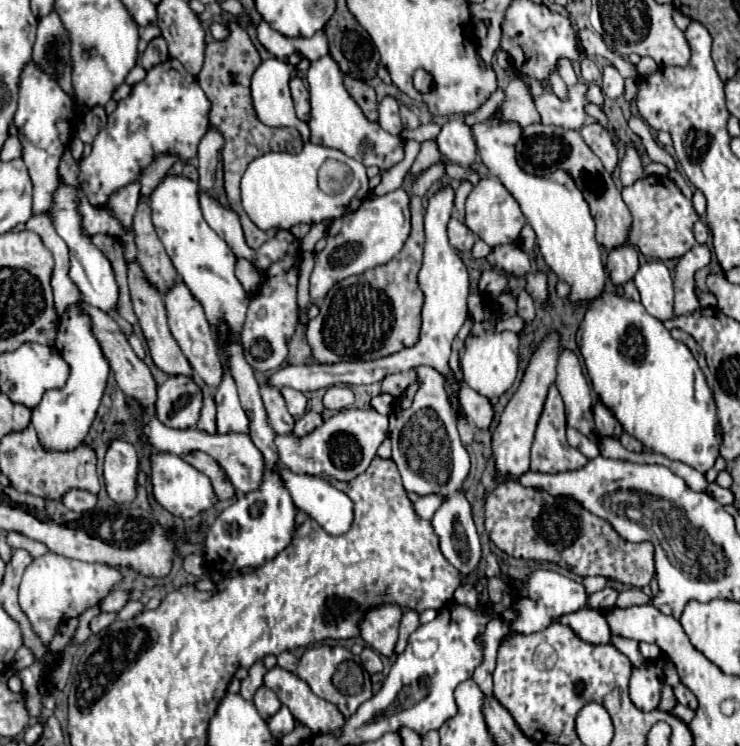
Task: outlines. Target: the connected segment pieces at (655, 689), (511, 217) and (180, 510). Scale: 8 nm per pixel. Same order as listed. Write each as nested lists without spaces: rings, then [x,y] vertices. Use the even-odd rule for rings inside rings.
[[[648,660],[646,668],[632,670],[630,678],[630,698],[636,708],[650,712],[658,708],[660,702],[660,688],[664,684],[664,672],[662,672],[664,660]]]
[[[482,178],[470,192],[466,200],[466,220],[464,224],[490,248],[502,246],[502,244],[518,244],[522,226],[526,224],[526,218],[520,210],[520,204],[516,198],[504,188],[504,184],[496,178]]]
[[[152,452],[148,458],[150,458],[150,468],[152,468],[152,472],[150,472],[152,496],[154,496],[156,504],[166,508],[170,514],[188,520],[188,518],[198,516],[204,510],[212,508],[214,502],[218,500],[208,476],[198,472],[194,466],[186,464],[180,456],[168,454],[168,452]]]

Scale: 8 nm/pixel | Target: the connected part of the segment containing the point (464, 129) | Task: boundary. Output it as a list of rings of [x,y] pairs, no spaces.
[[[462,118],[448,120],[442,126],[442,132],[438,134],[436,144],[446,160],[460,166],[470,166],[478,154],[472,128]]]

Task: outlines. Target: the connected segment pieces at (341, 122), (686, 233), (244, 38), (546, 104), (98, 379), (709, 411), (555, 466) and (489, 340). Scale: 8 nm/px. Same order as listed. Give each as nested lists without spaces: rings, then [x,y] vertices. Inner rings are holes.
[[[332,56],[318,58],[316,62],[310,64],[308,86],[310,86],[310,104],[312,104],[312,112],[308,120],[310,134],[312,134],[310,142],[340,150],[346,156],[356,158],[364,166],[378,166],[382,172],[392,168],[404,158],[404,145],[402,144],[398,149],[394,145],[396,143],[397,146],[400,139],[382,130],[378,122],[370,122],[360,110],[360,106],[350,98],[350,94],[344,88],[344,74],[336,66],[336,62],[332,62]],[[378,138],[380,138],[379,143]],[[376,143],[378,145],[387,143],[388,147],[376,147]],[[387,151],[389,151],[388,154]]]
[[[668,176],[640,178],[622,190],[622,198],[632,214],[628,242],[640,248],[646,258],[656,256],[658,260],[678,260],[696,246],[692,226],[698,220],[698,214],[692,208],[692,200],[686,198]]]
[[[236,20],[228,22],[228,32],[230,34],[226,40],[216,40],[210,46],[206,46],[206,62],[204,62],[202,72],[198,74],[198,84],[206,92],[208,100],[212,102],[210,124],[214,128],[218,128],[226,140],[224,150],[222,150],[222,158],[224,158],[224,188],[228,194],[230,208],[240,216],[246,244],[250,248],[258,248],[260,244],[270,240],[278,230],[272,228],[270,232],[264,232],[248,218],[248,214],[244,212],[244,208],[240,204],[240,178],[242,178],[246,166],[254,158],[258,158],[270,150],[272,152],[294,152],[294,154],[300,152],[302,150],[302,136],[296,128],[270,128],[258,120],[258,116],[252,108],[250,80],[252,80],[256,66],[260,66],[260,62],[262,62],[260,54],[254,48],[246,30]]]
[[[580,82],[568,90],[570,90],[568,102],[562,102],[554,92],[544,92],[542,96],[534,98],[542,124],[556,124],[572,130],[580,130],[584,126],[584,120],[588,116],[586,114],[588,84]]]
[[[68,306],[58,324],[56,336],[58,352],[70,364],[70,378],[64,388],[48,390],[42,396],[42,402],[32,408],[32,426],[36,424],[36,432],[44,448],[48,450],[72,450],[80,446],[94,422],[96,410],[100,406],[100,398],[106,388],[110,366],[102,356],[98,342],[90,332],[90,320],[80,312],[78,306]]]
[[[602,292],[588,304],[576,332],[576,344],[582,352],[594,392],[600,396],[602,404],[614,412],[630,436],[638,438],[648,450],[680,460],[702,474],[714,466],[720,456],[722,434],[718,432],[718,410],[706,378],[692,352],[682,342],[674,340],[662,322],[650,316],[640,302],[626,300],[616,292]]]
[[[552,384],[548,390],[548,398],[544,402],[544,410],[536,428],[536,438],[532,444],[532,462],[530,470],[532,472],[542,472],[542,474],[554,474],[554,472],[566,472],[566,470],[578,470],[582,468],[588,458],[580,454],[576,448],[572,448],[566,440],[566,416],[564,416],[564,402],[560,398],[558,388]]]
[[[470,292],[468,296],[468,312],[472,318],[472,330],[464,340],[464,354],[460,358],[460,368],[464,372],[464,382],[474,388],[478,394],[492,398],[502,396],[516,380],[518,374],[518,348],[520,338],[516,332],[496,332],[496,314],[486,306],[480,294]]]

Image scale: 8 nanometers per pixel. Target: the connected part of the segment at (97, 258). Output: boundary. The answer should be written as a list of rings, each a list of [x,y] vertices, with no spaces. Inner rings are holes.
[[[60,178],[60,186],[56,188],[56,194],[52,194],[52,210],[46,212],[52,222],[54,228],[58,232],[58,236],[68,244],[70,250],[70,278],[76,284],[76,288],[82,294],[82,300],[88,302],[90,306],[96,306],[104,312],[112,312],[116,310],[116,302],[118,302],[118,286],[116,286],[116,278],[114,278],[114,270],[108,262],[108,258],[104,258],[104,252],[98,246],[92,246],[90,236],[84,234],[82,230],[82,214],[78,212],[78,192],[74,186],[68,186],[62,178]]]

